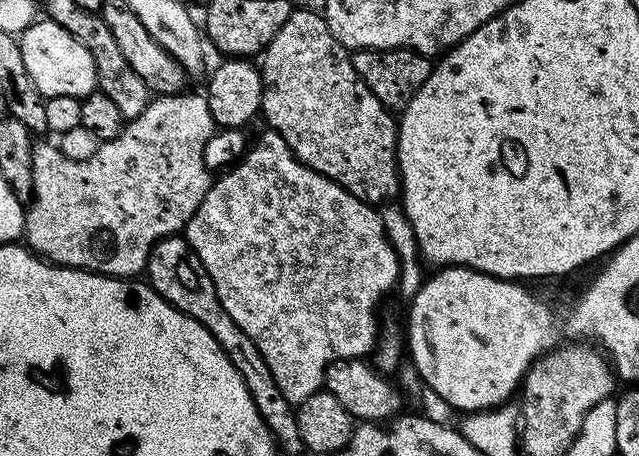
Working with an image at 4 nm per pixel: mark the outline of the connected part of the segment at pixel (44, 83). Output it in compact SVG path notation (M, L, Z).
M49 18L35 19L17 37L20 54L24 54L24 67L27 68L36 90L44 97L77 96L79 98L92 94L98 86L96 62L88 54L88 46L76 42L64 26L52 22Z

